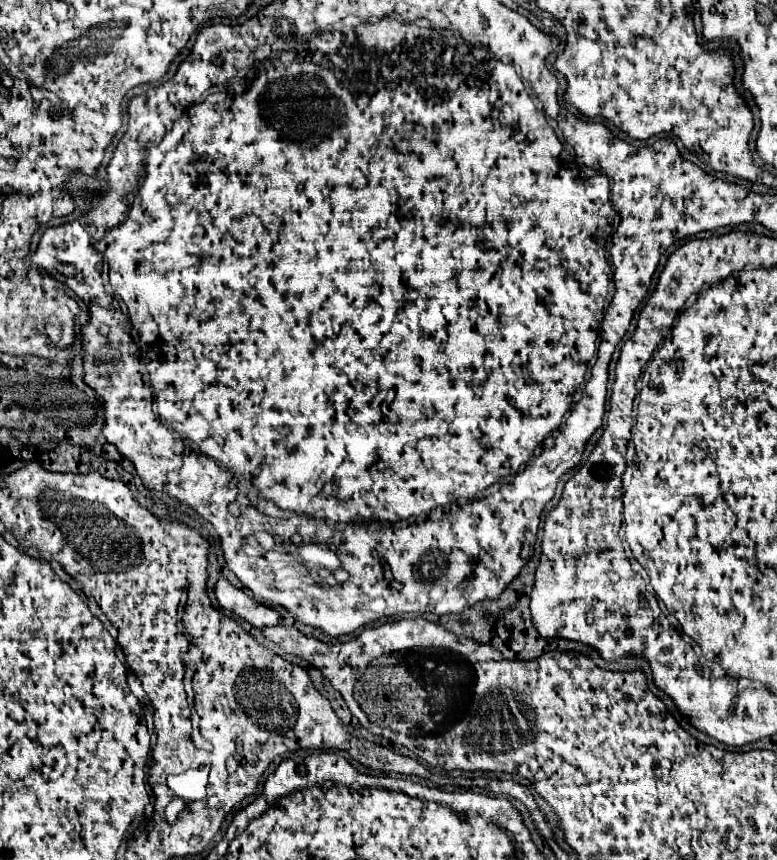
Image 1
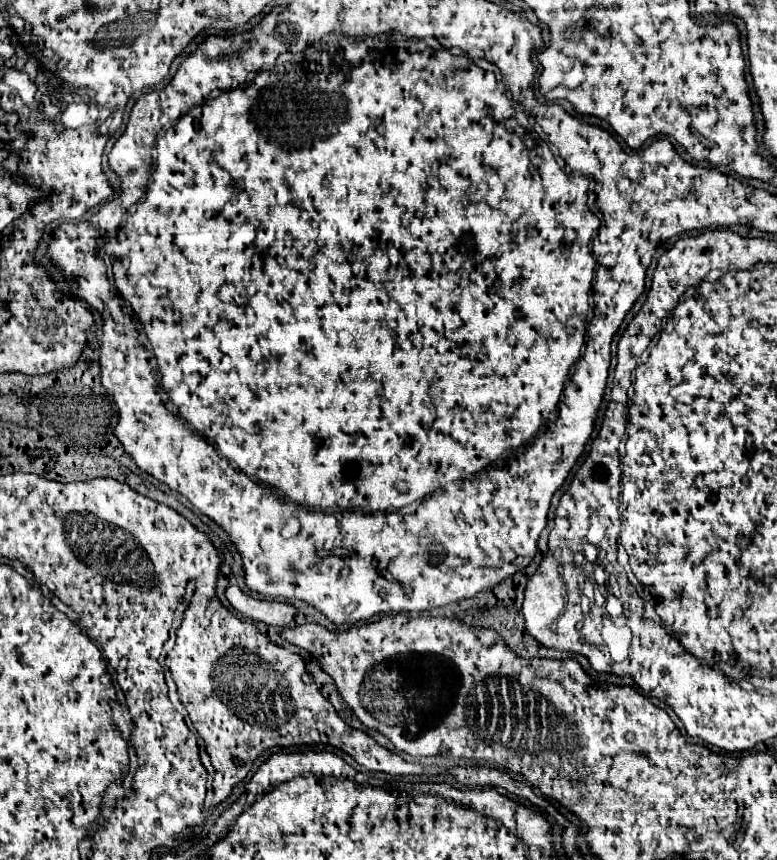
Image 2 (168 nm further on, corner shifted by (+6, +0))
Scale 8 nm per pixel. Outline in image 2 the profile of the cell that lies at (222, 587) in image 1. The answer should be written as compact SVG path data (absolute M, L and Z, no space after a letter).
M231 585L227 591L227 601L245 617L253 619L253 621L263 621L267 625L289 625L295 615L297 609L293 605L287 603L275 603L275 601L265 601L265 599L255 599L247 593L243 593L237 585Z

